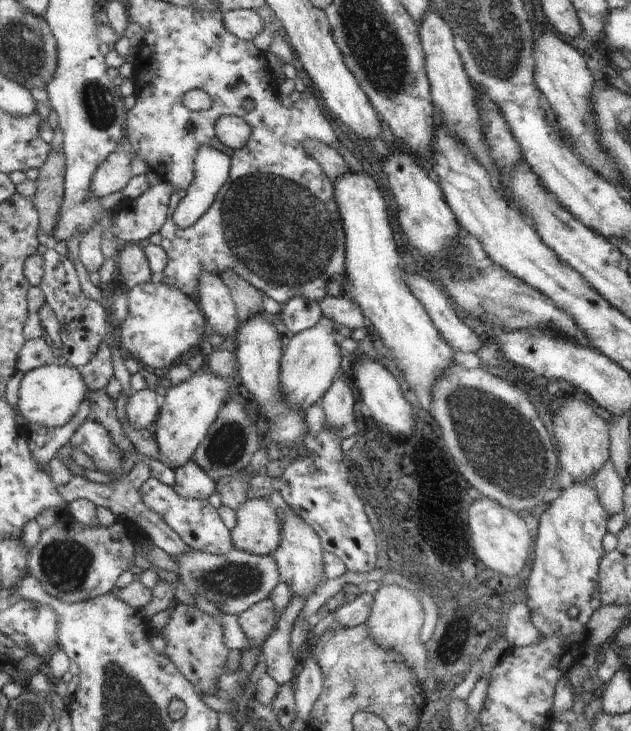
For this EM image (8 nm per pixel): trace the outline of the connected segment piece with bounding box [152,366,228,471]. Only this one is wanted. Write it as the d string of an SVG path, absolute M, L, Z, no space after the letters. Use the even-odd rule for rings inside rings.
M204 366L178 386L170 387L164 399L152 432L155 434L160 460L173 471L184 466L193 458L208 428L214 424L222 406L228 401L228 386L224 380L212 374Z

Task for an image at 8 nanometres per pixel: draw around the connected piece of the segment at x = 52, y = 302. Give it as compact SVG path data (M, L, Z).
M50 246L42 256L44 275L39 287L45 296L46 304L53 308L60 323L59 346L62 354L67 363L77 369L94 356L99 344L105 340L107 313L99 302L84 295L74 264L66 255L58 253Z

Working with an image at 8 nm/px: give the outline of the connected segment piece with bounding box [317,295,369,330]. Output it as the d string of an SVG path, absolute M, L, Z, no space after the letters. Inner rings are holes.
M340 295L337 297L326 297L317 301L323 316L342 326L348 326L350 330L369 326L368 320L362 314L360 307L351 300Z

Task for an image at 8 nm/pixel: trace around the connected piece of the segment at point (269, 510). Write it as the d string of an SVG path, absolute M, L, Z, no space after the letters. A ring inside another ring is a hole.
M248 499L235 511L237 523L230 531L233 548L253 555L271 555L281 539L279 520L271 502L268 499Z

